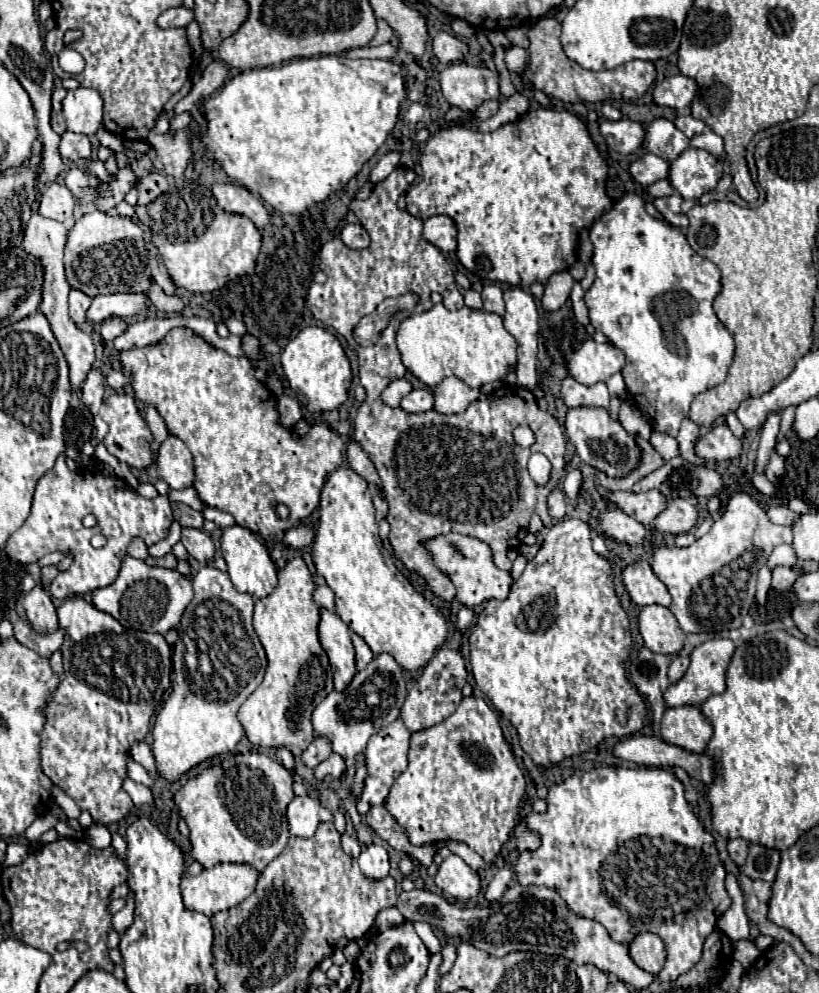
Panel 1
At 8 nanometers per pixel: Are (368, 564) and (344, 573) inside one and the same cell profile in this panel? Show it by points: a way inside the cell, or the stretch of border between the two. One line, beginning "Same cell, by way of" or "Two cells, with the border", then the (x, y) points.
Same cell, by way of (357, 568)

